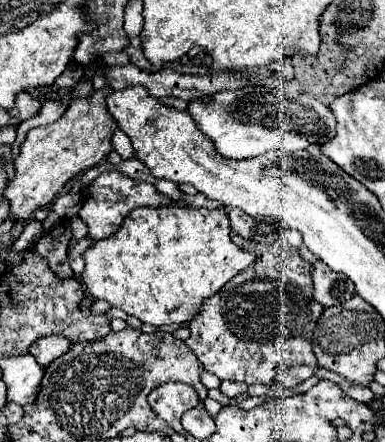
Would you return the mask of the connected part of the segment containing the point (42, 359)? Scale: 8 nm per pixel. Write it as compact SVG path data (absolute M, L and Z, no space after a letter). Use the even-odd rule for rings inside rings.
M49 335L45 339L37 339L37 343L33 343L33 347L29 347L29 353L45 369L61 353L69 351L69 347L71 347L71 343L65 341L65 337L61 337L61 335Z

